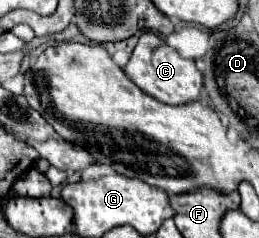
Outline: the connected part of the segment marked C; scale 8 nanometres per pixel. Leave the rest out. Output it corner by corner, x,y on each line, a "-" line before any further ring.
143,33
139,37
139,41
131,53
131,59
125,65
125,75
139,89
143,89
143,93
147,93
167,105
183,105
189,101
197,101
201,87
203,87
203,75
195,67
195,61
181,57
173,47
169,47
155,33

